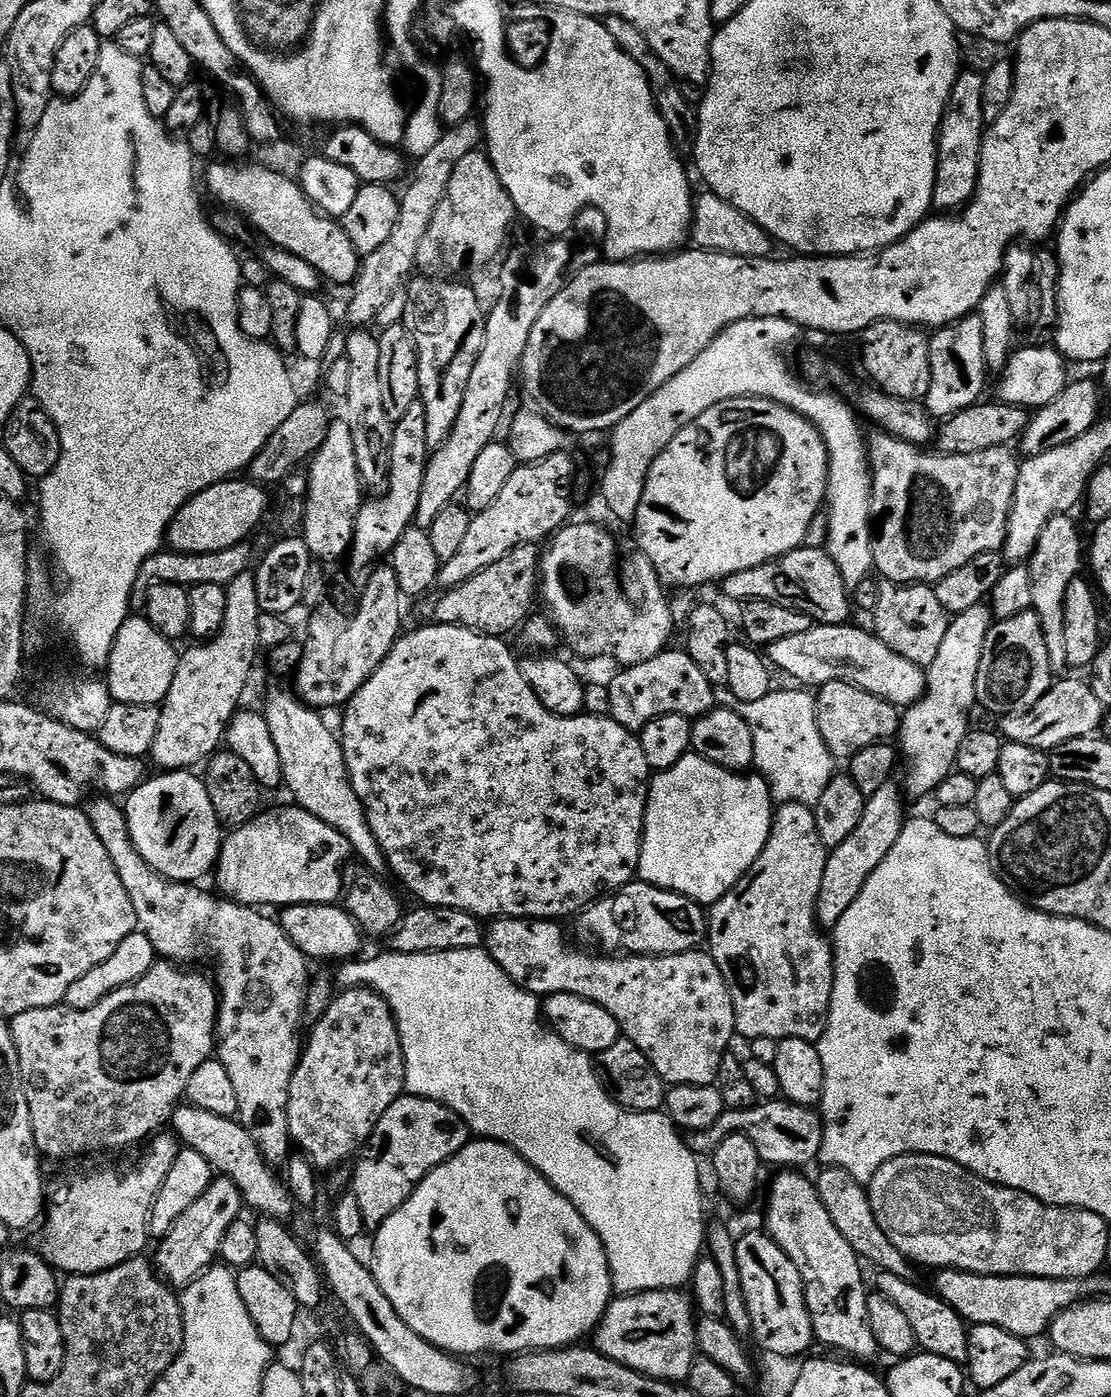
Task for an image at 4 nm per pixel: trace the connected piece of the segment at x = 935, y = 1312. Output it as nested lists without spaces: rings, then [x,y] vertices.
[[[880,1272],[877,1277],[875,1287],[883,1296],[890,1298],[890,1302],[894,1302],[902,1314],[906,1314],[906,1319],[914,1329],[916,1343],[925,1353],[950,1359],[958,1365],[967,1361],[969,1325],[947,1302],[941,1300],[935,1291],[928,1289],[927,1292],[912,1280],[898,1278],[898,1274]]]

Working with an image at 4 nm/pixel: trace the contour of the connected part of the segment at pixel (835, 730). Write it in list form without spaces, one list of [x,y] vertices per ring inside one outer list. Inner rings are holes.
[[[830,682],[823,685],[815,693],[815,697],[816,721],[822,742],[826,742],[830,754],[837,761],[847,761],[858,754],[858,750],[871,744],[891,741],[900,731],[902,716],[896,705],[888,704],[882,698],[853,684]]]

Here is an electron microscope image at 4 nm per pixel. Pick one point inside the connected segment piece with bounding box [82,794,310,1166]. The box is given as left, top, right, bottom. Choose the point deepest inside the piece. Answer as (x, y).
(262, 979)

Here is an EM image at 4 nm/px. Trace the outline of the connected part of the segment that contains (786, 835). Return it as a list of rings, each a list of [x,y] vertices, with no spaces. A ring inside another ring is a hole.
[[[782,804],[775,809],[772,818],[772,829],[766,846],[762,846],[762,854],[750,866],[748,873],[730,889],[718,903],[711,905],[708,912],[707,951],[714,958],[718,970],[722,970],[722,978],[730,990],[730,998],[734,1002],[734,1018],[736,1019],[736,1036],[751,1042],[754,1038],[774,1038],[778,1042],[790,1038],[802,1038],[818,1042],[828,1025],[828,1011],[834,990],[834,974],[836,973],[836,955],[832,952],[831,939],[822,931],[816,922],[816,903],[818,890],[822,890],[822,874],[826,874],[826,862],[829,849],[825,848],[822,838],[818,838],[818,822],[815,811],[807,804]]]

